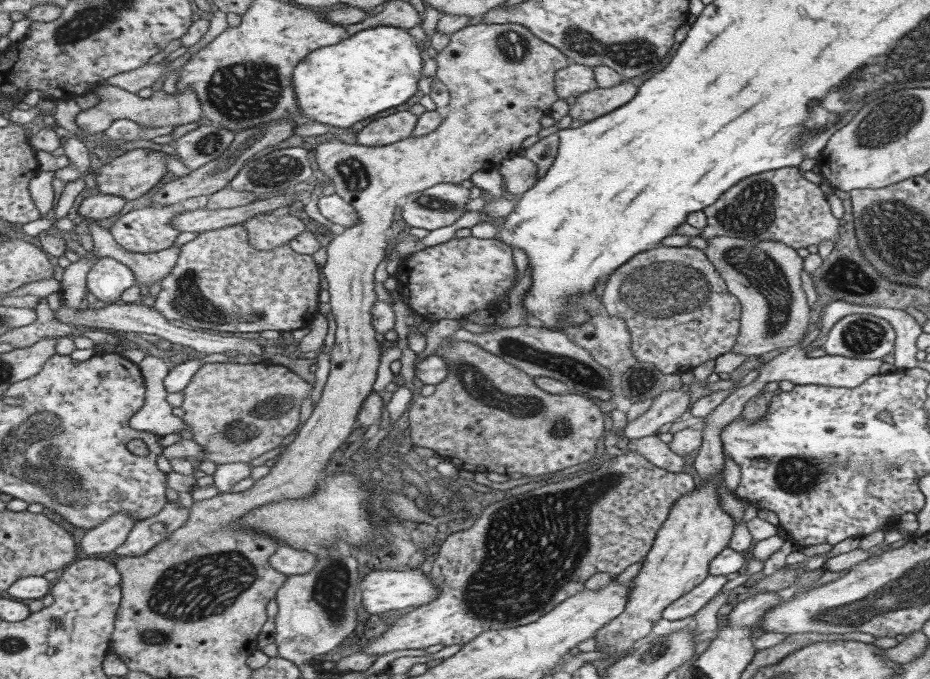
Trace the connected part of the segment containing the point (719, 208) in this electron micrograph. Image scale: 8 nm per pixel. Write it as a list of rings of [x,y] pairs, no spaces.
[[[784,167],[778,170],[761,172],[747,176],[733,184],[728,191],[716,199],[712,206],[703,210],[708,222],[702,229],[701,237],[713,236],[744,237],[746,239],[782,241],[792,248],[808,248],[824,240],[836,241],[839,237],[839,220],[831,214],[827,195],[820,184],[808,181],[799,167]]]

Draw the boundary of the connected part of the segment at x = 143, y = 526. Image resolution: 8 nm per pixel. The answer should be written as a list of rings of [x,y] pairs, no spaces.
[[[167,501],[163,509],[156,516],[136,521],[132,530],[128,533],[127,539],[114,552],[120,557],[143,556],[155,544],[158,544],[161,540],[166,540],[171,532],[180,528],[188,520],[188,517],[189,509],[180,505],[179,501]]]

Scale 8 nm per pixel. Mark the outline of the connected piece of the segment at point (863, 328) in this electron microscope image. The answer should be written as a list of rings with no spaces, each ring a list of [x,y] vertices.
[[[854,313],[842,317],[829,330],[821,348],[826,354],[838,354],[848,358],[882,359],[894,349],[896,333],[885,319],[866,313]]]

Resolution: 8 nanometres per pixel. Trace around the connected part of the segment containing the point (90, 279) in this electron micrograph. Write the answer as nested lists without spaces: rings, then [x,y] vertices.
[[[109,256],[99,258],[87,274],[87,290],[91,299],[116,303],[130,286],[138,286],[130,268]]]

